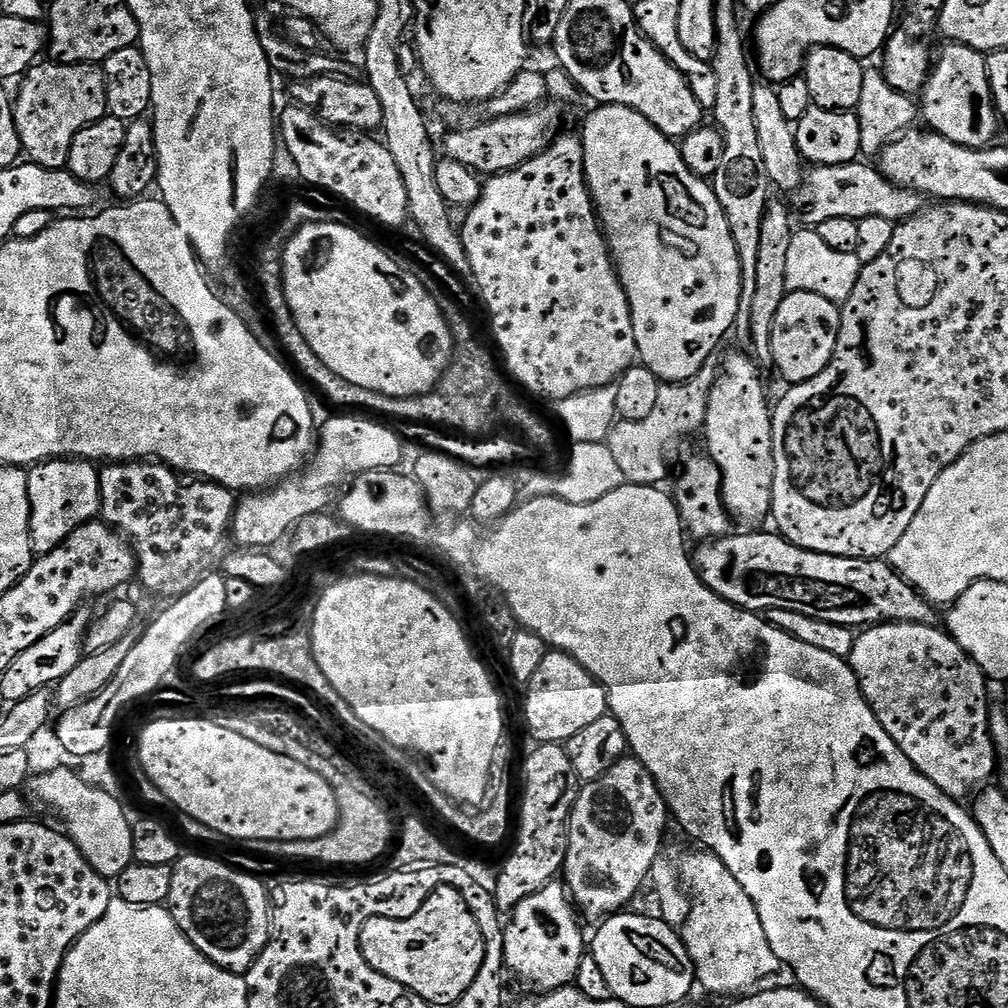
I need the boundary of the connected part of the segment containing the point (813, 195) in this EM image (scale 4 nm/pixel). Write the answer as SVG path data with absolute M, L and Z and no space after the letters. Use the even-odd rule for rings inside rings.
M853 162L851 164L839 164L838 166L815 165L807 173L806 187L802 197L808 203L804 212L804 220L809 227L826 222L829 218L850 218L862 221L868 217L882 217L892 223L900 223L905 219L904 208L910 200L909 189L897 188L884 179L879 170L874 170L868 164ZM892 204L900 204L895 208Z

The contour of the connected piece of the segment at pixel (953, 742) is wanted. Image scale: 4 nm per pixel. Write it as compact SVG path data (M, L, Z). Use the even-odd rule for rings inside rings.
M891 622L865 627L863 631L857 635L854 646L852 647L852 652L848 655L847 661L851 664L854 674L858 678L858 686L862 690L865 702L870 706L870 710L874 710L874 718L878 718L882 730L886 730L886 734L890 734L890 738L894 738L898 750L902 750L902 754L906 754L906 758L910 758L910 762L913 766L926 778L930 778L930 782L934 782L934 786L938 786L938 790L942 790L946 793L951 800L964 802L973 794L981 791L981 789L991 781L988 779L990 779L991 776L993 779L998 772L996 748L992 745L990 722L988 721L988 710L990 707L988 687L990 687L990 681L985 676L982 669L964 652L958 642L956 642L943 627L936 627L937 626L933 626L932 624L894 624Z

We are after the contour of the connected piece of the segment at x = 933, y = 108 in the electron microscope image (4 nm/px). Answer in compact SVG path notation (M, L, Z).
M955 42L945 43L941 50L940 57L935 57L934 67L930 72L930 79L922 89L922 97L918 107L922 113L922 120L925 120L927 127L940 136L945 136L950 142L967 148L987 148L993 143L996 131L1002 123L1001 117L996 111L996 99L992 93L990 82L990 70L988 69L988 56L983 52L974 50L965 44Z

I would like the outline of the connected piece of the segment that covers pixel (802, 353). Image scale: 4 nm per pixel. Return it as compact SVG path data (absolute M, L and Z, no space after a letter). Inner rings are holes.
M789 292L778 310L778 318L774 318L774 334L772 335L772 364L780 371L780 376L788 380L789 385L801 384L826 370L830 358L836 349L836 336L840 333L841 305L822 298L822 294L809 292Z

